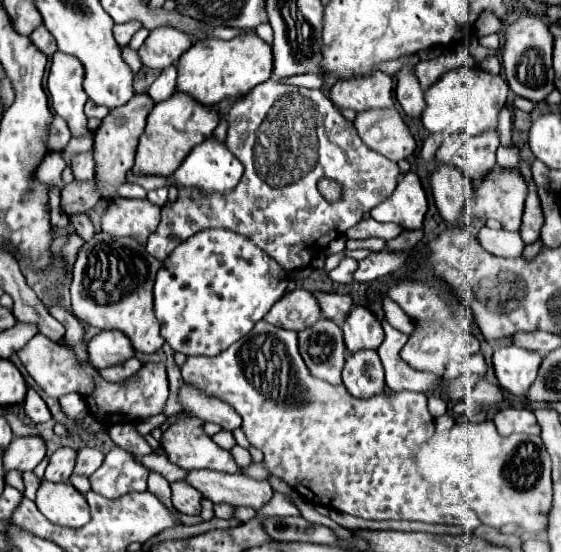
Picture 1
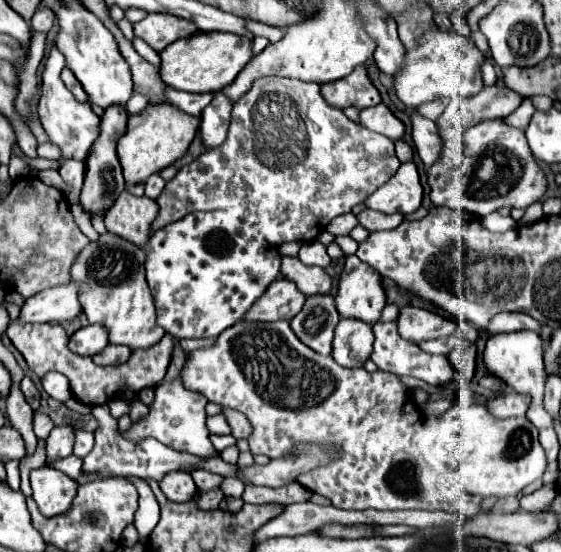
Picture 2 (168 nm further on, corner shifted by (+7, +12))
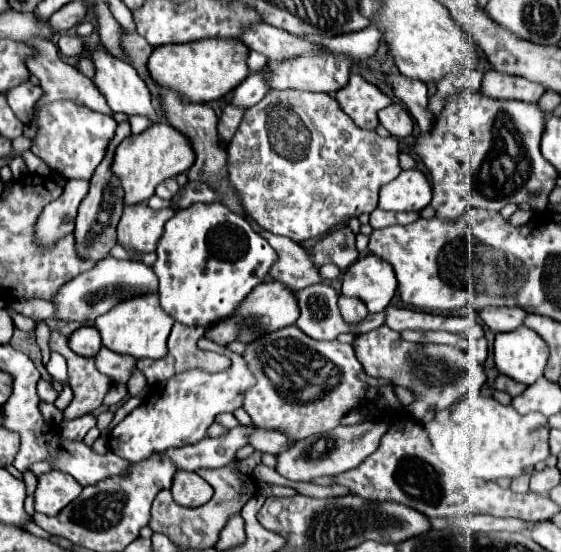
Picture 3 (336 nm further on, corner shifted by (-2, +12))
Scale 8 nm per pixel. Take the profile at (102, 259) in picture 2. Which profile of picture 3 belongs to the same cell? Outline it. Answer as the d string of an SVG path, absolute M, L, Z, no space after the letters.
M154 294L120 302L108 314L96 318L96 330L102 336L102 344L116 354L128 354L136 360L142 360L142 358L156 360L156 358L166 356L168 354L166 338L172 330L172 324L174 324L172 316L168 316L162 310L158 296L154 296Z

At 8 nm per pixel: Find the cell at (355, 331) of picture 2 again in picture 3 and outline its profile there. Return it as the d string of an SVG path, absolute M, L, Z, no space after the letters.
M340 294L340 298L338 298L338 308L340 308L342 318L350 324L356 324L356 322L364 320L366 314L368 314L366 304L362 300L352 298L352 296L344 296L344 294Z

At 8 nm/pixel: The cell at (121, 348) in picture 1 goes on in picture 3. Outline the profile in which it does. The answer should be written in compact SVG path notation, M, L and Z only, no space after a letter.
M82 326L68 336L68 346L78 356L90 358L98 354L98 350L102 348L102 340L100 340L100 334L94 330L94 326Z

